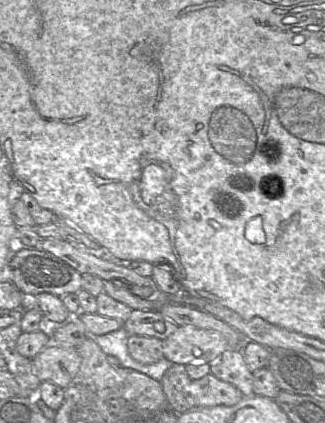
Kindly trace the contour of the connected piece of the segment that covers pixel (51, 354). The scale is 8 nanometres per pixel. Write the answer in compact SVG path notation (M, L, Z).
M49 344L32 361L32 371L41 382L51 382L67 388L77 375L81 357L76 348Z

